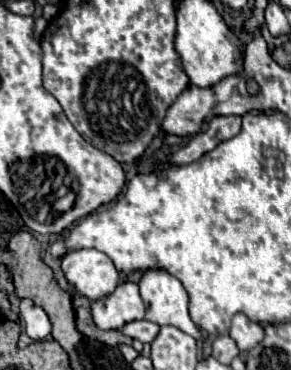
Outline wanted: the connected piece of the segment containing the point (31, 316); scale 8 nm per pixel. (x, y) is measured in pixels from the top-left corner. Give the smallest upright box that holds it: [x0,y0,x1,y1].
[20,299,52,341]

